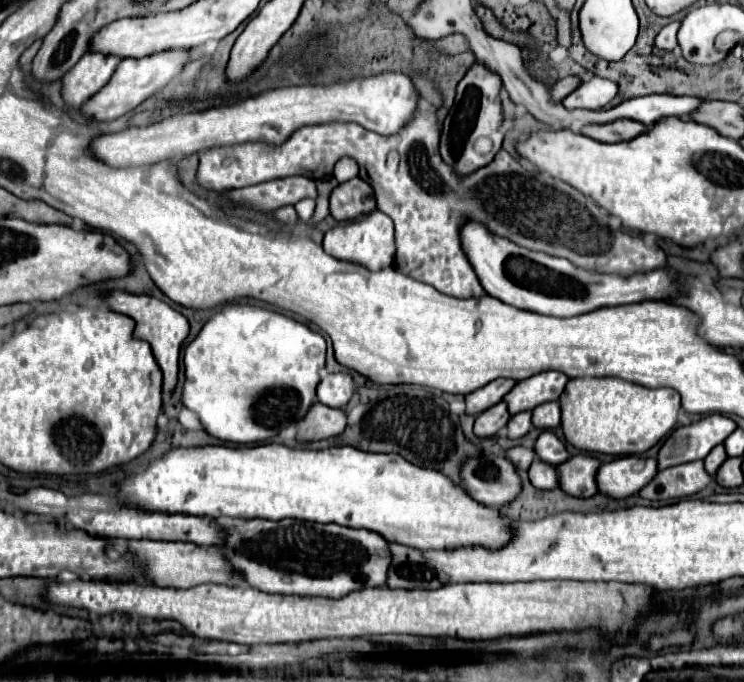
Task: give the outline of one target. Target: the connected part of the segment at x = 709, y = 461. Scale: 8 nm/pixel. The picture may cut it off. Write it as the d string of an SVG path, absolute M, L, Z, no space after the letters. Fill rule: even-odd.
M717 445L715 449L711 449L711 453L705 457L705 469L707 469L707 473L713 477L715 471L721 467L721 463L725 459L727 459L727 453L725 453L723 445Z

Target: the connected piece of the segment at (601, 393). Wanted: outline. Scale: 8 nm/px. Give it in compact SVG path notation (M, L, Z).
M617 377L569 379L559 405L565 441L581 451L607 455L645 453L675 427L681 409L675 389L649 389Z

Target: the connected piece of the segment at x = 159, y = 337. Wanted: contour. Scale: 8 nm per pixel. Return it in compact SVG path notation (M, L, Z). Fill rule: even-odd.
M113 291L105 299L113 311L127 315L135 321L135 337L141 341L147 341L151 345L153 355L163 371L163 389L167 393L173 393L173 389L177 385L177 373L179 373L179 351L181 351L183 341L189 335L187 319L181 313L177 313L173 307L169 307L167 303L163 303L155 297L147 297L147 295L131 295L125 291Z

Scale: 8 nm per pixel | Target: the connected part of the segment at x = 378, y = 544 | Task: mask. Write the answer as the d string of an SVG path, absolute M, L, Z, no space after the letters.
M251 519L251 521L243 521L243 523L237 523L237 525L231 525L229 527L229 537L225 541L223 547L219 547L219 551L223 553L225 559L229 559L233 563L233 567L243 575L245 583L259 589L259 591L265 591L265 593L281 593L281 595L307 595L307 597L331 597L331 599L339 599L351 591L359 591L359 589L365 589L365 587L381 587L387 583L387 571L389 571L389 565L391 565L391 551L389 551L389 543L379 535L379 533L373 533L373 531L367 531L367 529L351 529L351 527L343 527L343 525L337 525L337 523L313 523L313 521L299 521L299 519L281 519L279 523L277 521L267 521L267 519Z

